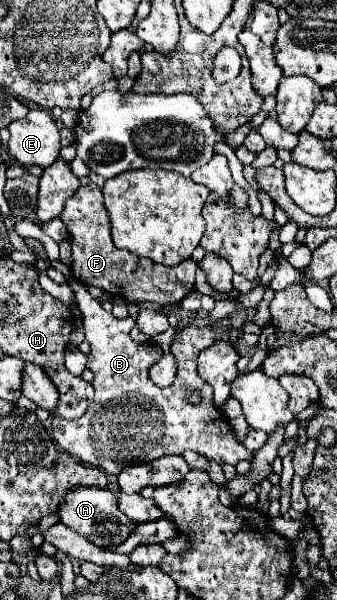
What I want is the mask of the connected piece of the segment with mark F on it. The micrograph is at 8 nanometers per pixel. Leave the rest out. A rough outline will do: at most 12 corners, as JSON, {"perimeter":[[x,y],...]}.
{"perimeter":[[93,182],[65,202],[79,282],[129,302],[177,304],[191,258],[169,268],[115,248]]}

